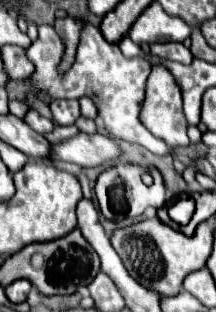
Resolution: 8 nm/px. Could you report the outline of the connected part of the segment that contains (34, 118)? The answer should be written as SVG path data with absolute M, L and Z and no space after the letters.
M29 108L27 110L27 114L25 114L25 118L23 118L35 132L39 132L39 134L45 134L45 132L51 132L53 130L53 122L51 120L47 120L47 118L43 118L37 110L33 110L33 108Z

